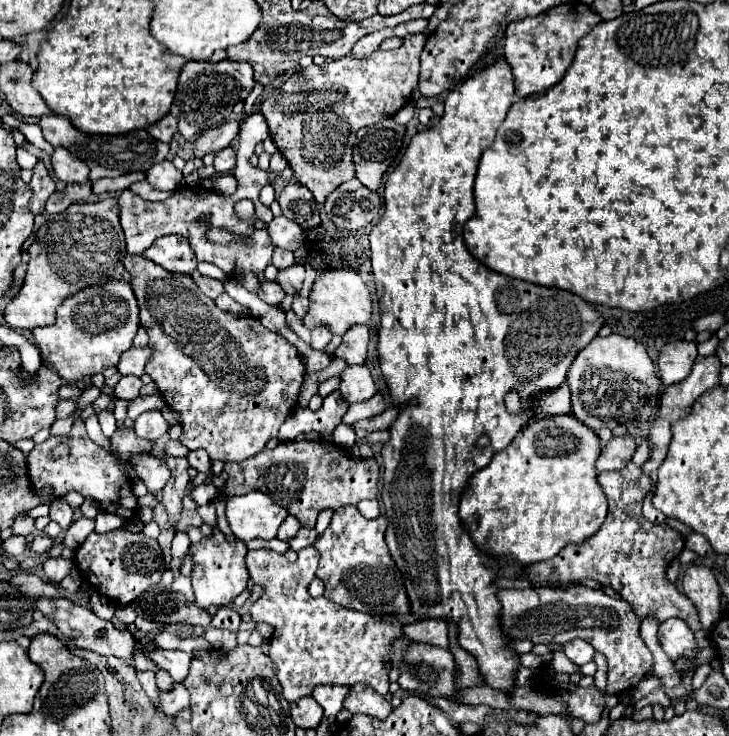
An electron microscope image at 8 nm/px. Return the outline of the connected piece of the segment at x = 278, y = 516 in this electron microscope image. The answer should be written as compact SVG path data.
M248 492L244 496L228 498L226 516L236 538L250 542L256 538L272 540L280 524L286 520L288 510L274 504L264 492Z

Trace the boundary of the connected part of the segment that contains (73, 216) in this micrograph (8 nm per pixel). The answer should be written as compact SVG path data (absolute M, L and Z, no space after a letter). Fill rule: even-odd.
M106 198L102 202L76 202L56 216L48 216L46 224L38 228L36 242L28 248L30 262L26 280L18 296L6 306L4 320L12 328L34 330L56 322L56 310L66 298L88 288L116 282L124 274L126 242L118 222L118 200Z

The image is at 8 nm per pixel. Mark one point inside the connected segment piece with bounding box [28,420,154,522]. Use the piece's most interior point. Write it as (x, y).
(95, 472)

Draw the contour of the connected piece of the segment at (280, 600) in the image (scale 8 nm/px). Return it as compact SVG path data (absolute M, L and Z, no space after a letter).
M308 546L298 552L298 560L294 564L288 562L284 554L278 554L268 548L250 550L246 556L246 566L250 572L250 578L254 584L264 588L264 594L252 604L250 616L254 622L268 622L274 626L274 634L270 638L270 658L276 664L276 676L282 684L284 698L288 702L294 702L296 698L302 698L306 694L312 694L312 690L318 684L342 684L342 686L354 686L354 684L368 684L378 694L388 694L388 670L386 666L392 660L392 644L398 638L404 638L402 624L396 616L372 616L356 610L344 610L342 606L336 606L328 598L312 598L308 594L308 582L314 578L314 570L318 566L320 552L314 546Z

